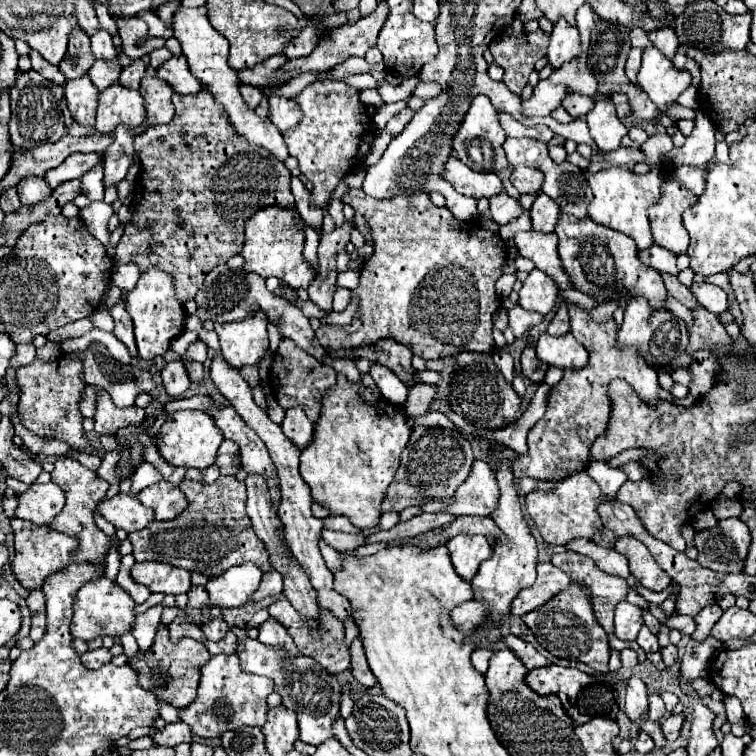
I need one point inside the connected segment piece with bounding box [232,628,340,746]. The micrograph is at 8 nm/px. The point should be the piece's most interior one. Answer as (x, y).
(305, 686)

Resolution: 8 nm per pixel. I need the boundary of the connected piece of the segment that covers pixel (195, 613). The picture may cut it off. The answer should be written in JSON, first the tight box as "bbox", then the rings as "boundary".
{"bbox":[186,586,220,626],"boundary":[[[192,586],[188,590],[188,596],[190,596],[190,600],[188,600],[188,606],[186,608],[188,608],[188,614],[192,614],[192,622],[196,622],[198,626],[202,626],[204,622],[208,622],[208,618],[220,616],[220,608],[214,608],[214,606],[212,606],[212,614],[210,616],[202,616],[200,614],[200,606],[202,604],[208,604],[208,592],[204,588]]]}

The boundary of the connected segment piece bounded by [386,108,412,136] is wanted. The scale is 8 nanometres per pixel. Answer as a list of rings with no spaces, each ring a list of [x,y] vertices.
[[[404,108],[400,114],[396,114],[392,120],[388,120],[388,124],[386,124],[388,134],[396,136],[398,132],[402,132],[402,128],[410,122],[410,118],[412,118],[412,110],[410,108]]]

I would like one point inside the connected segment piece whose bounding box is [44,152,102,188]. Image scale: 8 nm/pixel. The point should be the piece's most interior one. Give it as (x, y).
(75, 165)

